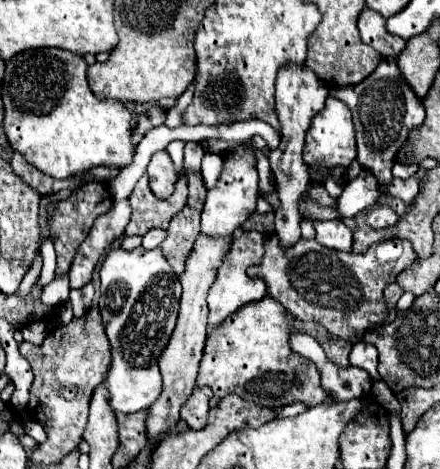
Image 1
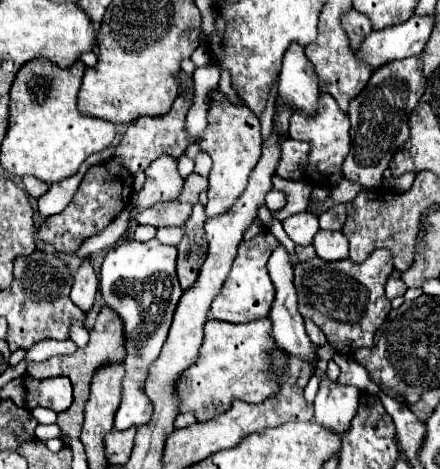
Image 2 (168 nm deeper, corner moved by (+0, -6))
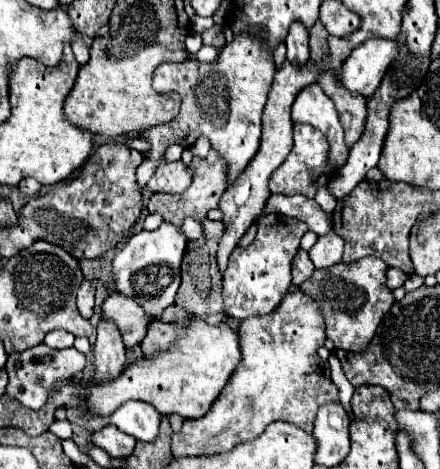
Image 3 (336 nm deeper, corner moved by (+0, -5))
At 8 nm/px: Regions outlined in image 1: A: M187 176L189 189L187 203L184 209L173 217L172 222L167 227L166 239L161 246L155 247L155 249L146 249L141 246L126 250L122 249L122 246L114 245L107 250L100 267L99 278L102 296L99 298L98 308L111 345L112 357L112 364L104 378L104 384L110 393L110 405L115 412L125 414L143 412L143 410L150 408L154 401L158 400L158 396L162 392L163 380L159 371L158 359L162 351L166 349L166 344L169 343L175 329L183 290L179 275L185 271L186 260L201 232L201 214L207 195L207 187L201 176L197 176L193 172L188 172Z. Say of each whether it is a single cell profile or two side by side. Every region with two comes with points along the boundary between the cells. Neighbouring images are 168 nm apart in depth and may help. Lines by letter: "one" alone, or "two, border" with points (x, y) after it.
A: two, border (161, 246), (165, 259), (178, 276)

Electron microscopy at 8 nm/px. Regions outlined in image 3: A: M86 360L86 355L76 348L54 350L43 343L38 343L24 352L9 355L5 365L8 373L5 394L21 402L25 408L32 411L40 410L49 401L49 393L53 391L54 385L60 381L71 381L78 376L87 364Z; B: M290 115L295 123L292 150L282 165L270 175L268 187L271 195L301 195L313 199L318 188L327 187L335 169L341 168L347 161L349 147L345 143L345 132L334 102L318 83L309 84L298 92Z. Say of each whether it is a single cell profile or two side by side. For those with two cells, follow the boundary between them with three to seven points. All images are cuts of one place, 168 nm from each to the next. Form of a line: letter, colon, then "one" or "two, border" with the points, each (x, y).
A: one
B: two, border (295, 123), (309, 123), (323, 134), (328, 145), (328, 162), (334, 169)

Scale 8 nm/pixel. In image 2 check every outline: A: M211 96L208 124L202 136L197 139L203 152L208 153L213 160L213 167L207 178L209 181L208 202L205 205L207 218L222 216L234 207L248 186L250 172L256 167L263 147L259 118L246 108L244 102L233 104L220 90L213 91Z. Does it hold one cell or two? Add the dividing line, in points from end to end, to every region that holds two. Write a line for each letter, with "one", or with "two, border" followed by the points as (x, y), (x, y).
A: one

